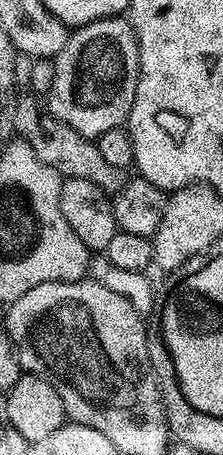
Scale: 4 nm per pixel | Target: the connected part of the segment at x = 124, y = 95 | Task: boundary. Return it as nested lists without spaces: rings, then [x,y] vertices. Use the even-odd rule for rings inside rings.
[[[109,16],[107,20],[79,25],[54,63],[54,82],[46,93],[46,111],[51,116],[66,122],[66,126],[78,130],[87,140],[127,125],[140,77],[140,43],[136,41],[131,19]]]

